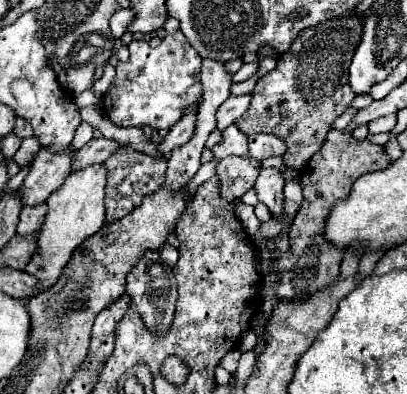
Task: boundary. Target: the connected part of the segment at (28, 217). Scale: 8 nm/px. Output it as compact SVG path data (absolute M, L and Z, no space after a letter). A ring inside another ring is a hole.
M39 203L39 205L33 205L33 207L23 207L21 219L19 219L19 225L17 225L17 233L27 235L27 233L37 231L43 225L45 215L47 215L47 203Z

